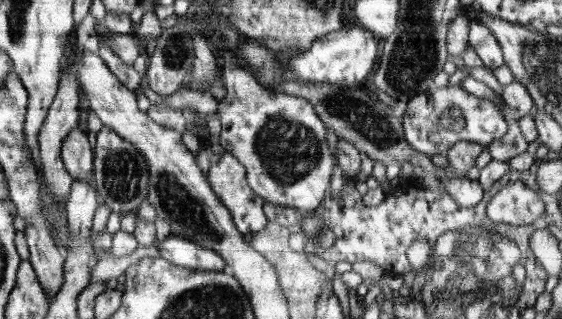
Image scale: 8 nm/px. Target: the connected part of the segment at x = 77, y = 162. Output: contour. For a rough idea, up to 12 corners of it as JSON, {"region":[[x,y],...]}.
{"region":[[78,127],[61,149],[73,179],[93,182],[92,135]]}

